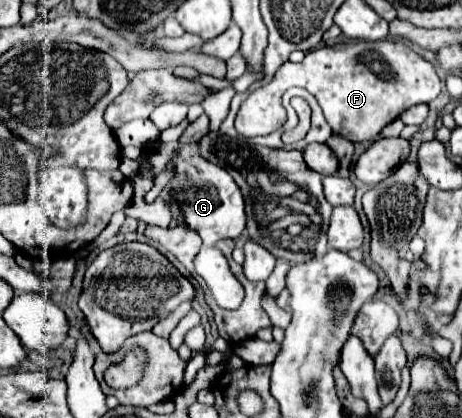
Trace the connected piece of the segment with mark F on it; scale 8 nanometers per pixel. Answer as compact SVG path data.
M342 42L308 52L300 64L286 62L274 74L272 82L250 92L236 116L238 134L244 138L262 136L262 110L270 110L272 88L276 88L276 96L282 98L282 92L290 86L308 88L308 92L316 96L332 130L352 142L374 140L380 130L404 110L414 104L430 104L440 96L436 68L410 46L396 46L392 42Z

